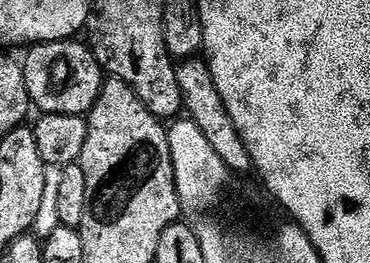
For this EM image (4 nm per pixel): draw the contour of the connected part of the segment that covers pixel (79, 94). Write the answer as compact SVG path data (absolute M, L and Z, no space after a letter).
M75 39L52 40L48 44L34 44L27 49L28 57L22 60L24 77L26 78L26 90L28 99L33 105L40 107L41 113L53 112L54 114L74 114L84 116L92 111L92 108L100 100L100 94L104 90L106 79L105 69L96 60L91 47L87 43L76 44Z

